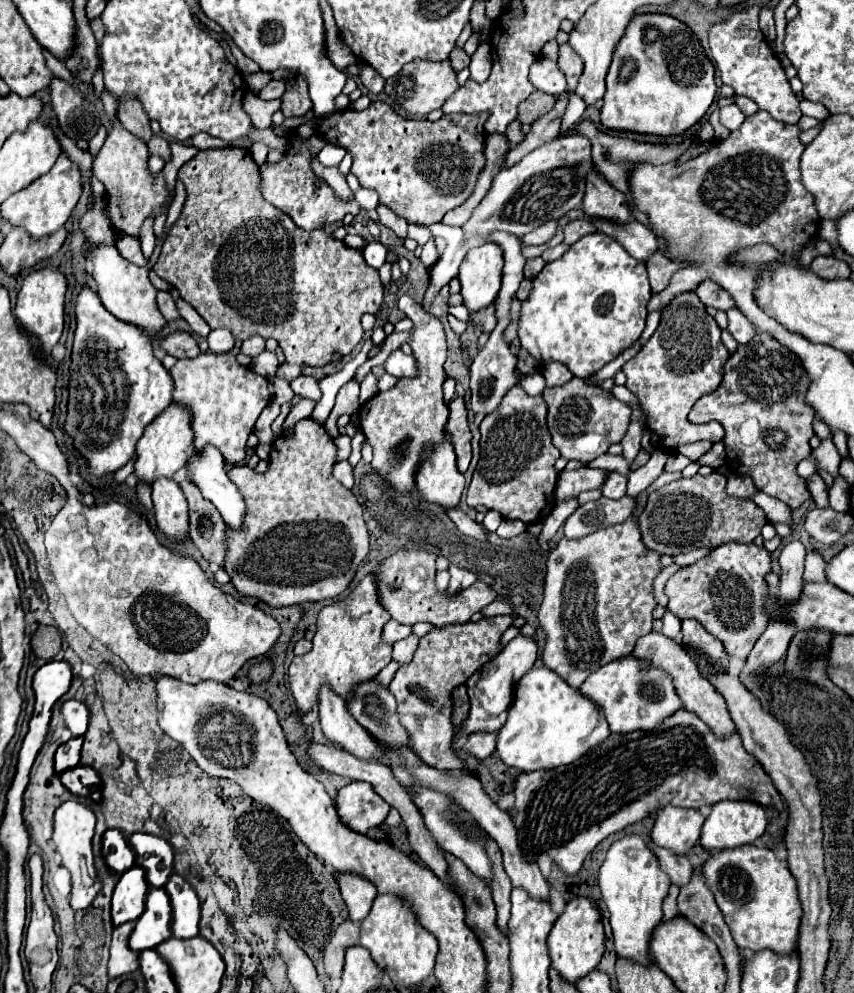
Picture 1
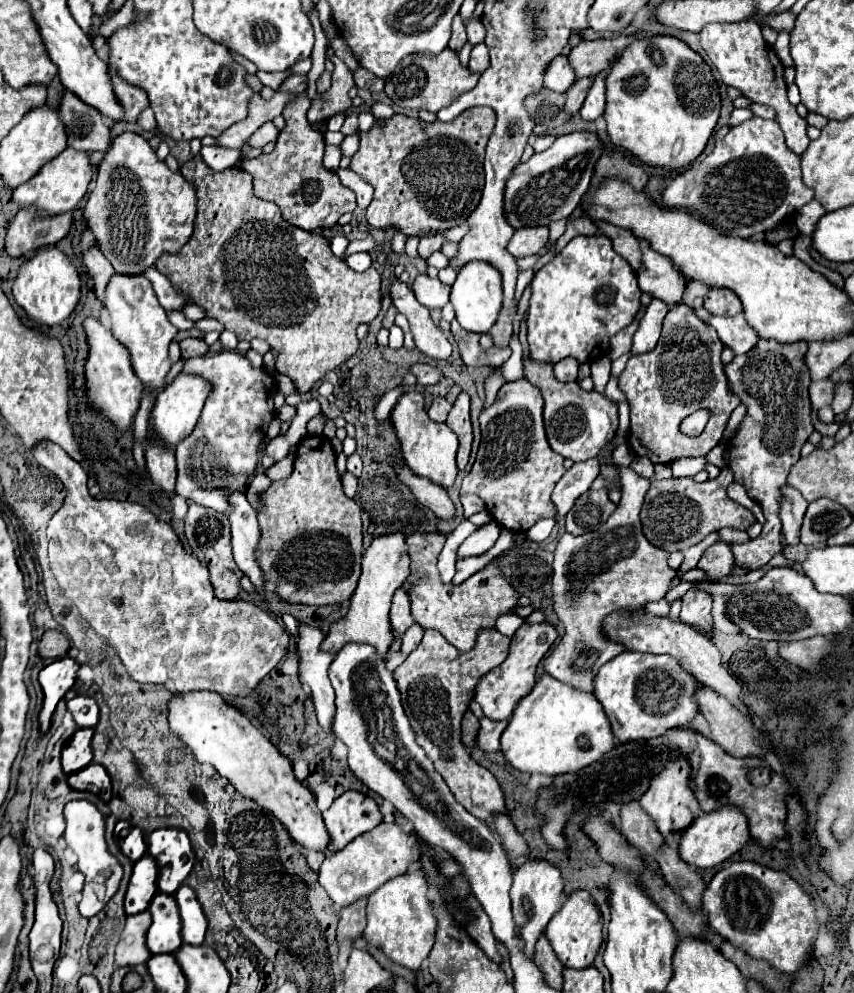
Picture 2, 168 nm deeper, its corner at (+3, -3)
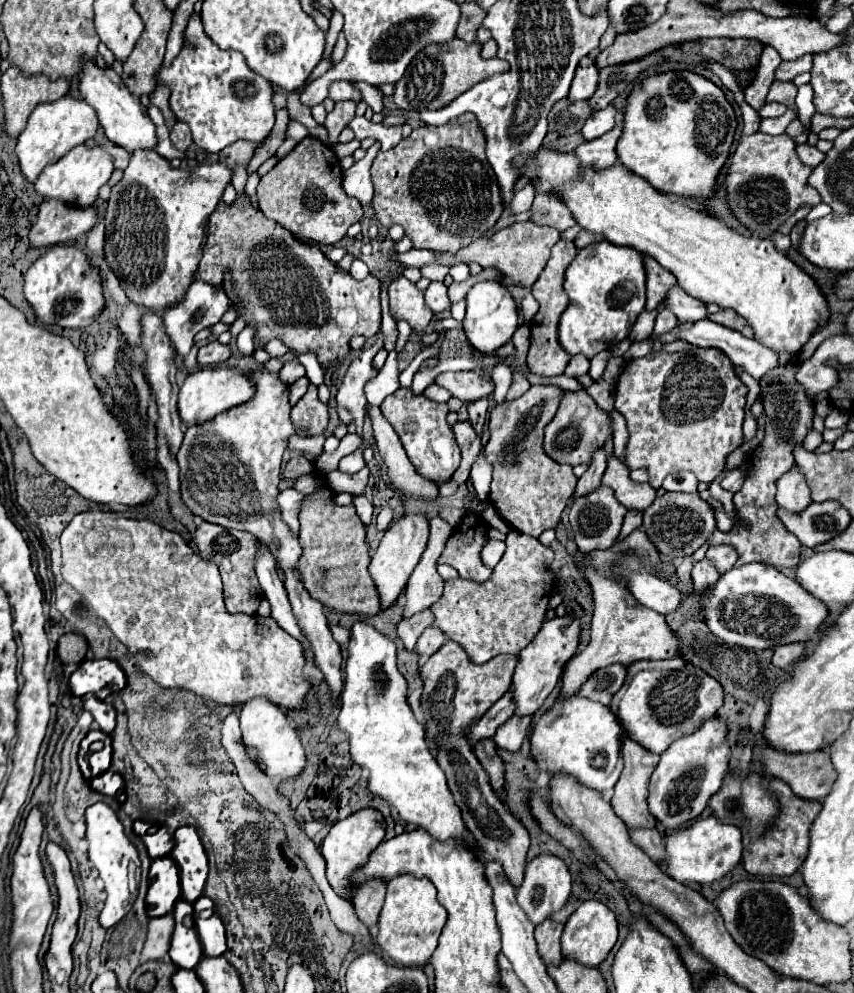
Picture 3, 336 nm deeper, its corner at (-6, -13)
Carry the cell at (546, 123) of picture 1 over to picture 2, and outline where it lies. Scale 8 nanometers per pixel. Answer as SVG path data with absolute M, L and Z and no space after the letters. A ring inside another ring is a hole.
M585 77L585 79L577 79L569 89L567 89L567 101L565 101L565 113L569 115L575 115L579 113L583 101L585 101L585 95L587 95L587 89L591 87L591 81L593 77Z

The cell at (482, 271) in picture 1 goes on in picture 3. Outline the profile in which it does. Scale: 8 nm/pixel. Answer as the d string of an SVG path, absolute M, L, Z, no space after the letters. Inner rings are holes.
M498 281L476 283L466 295L466 317L464 317L462 325L464 325L464 333L470 341L470 345L484 355L494 353L496 349L506 345L518 327L516 303L514 303L512 295L508 293L508 289L504 285L498 285Z

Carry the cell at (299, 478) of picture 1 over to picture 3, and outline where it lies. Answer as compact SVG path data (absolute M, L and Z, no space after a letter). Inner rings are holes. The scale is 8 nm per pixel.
M328 489L310 495L300 511L300 545L304 553L298 561L298 571L308 593L316 601L336 609L338 613L358 615L358 605L368 615L378 615L384 611L376 585L368 571L370 555L366 543L366 529L356 515L354 505L334 505L332 493Z

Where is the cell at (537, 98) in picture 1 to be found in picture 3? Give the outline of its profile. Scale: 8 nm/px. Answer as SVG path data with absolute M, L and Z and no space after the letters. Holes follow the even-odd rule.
M566 97L554 103L548 115L548 123L550 123L550 129L556 131L558 135L572 135L572 133L580 133L582 125L592 113L594 109L590 109L588 101L570 101Z

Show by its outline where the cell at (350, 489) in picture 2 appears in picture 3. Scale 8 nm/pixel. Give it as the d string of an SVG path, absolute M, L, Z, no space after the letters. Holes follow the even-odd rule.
M358 495L358 497L354 497L354 507L356 507L356 513L358 513L358 517L362 519L362 523L364 523L364 525L370 525L370 521L372 521L372 511L374 511L372 503L370 503L364 495Z

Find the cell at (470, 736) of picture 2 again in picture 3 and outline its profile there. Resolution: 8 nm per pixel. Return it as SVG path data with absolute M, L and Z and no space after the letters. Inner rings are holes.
M492 739L478 741L474 745L474 751L476 751L480 765L486 769L486 773L490 777L490 785L492 785L494 793L498 793L498 797L504 801L504 763L502 763L500 755L496 753L494 741Z

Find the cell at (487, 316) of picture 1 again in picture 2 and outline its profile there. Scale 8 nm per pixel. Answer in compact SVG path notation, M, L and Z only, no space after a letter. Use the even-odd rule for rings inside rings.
M455 319L451 321L451 333L461 349L461 357L465 361L465 365L485 365L481 363L481 355L483 355L483 349L479 347L479 339L481 334L473 333L473 331L465 331Z

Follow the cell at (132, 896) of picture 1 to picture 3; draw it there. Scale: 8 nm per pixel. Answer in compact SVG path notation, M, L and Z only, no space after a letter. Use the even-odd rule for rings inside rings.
M162 857L154 863L154 869L156 873L146 895L146 911L150 917L160 917L170 913L170 909L174 909L174 901L180 897L178 867L170 861L170 857Z

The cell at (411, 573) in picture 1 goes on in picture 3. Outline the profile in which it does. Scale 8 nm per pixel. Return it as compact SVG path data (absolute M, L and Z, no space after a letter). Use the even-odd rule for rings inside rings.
M510 531L506 537L506 553L488 581L446 581L442 597L430 607L434 625L446 637L460 643L474 663L486 663L500 653L518 655L536 637L546 619L548 603L554 595L552 559L554 551L550 547L530 535Z

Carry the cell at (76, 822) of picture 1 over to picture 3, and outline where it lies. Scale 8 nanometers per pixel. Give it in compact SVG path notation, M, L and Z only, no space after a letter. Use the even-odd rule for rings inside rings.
M108 803L90 805L86 809L86 825L88 825L86 839L90 843L90 847L88 847L90 861L98 869L100 879L106 883L108 899L106 899L106 905L100 913L100 925L108 929L108 927L116 925L128 913L128 901L132 899L132 893L130 893L130 887L128 887L128 865L134 857L138 857L138 851L136 851L134 843L126 837L124 825L120 823L116 811Z

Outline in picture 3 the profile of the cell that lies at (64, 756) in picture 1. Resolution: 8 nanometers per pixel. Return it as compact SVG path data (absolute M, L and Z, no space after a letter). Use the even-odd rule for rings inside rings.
M92 729L80 743L78 763L82 775L90 781L104 771L108 771L112 763L112 739L100 729ZM96 747L96 749L94 749Z

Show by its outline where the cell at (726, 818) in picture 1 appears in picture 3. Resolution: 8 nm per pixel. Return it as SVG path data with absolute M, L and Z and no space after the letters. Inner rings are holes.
M706 817L706 819L698 819L694 825L676 831L674 835L666 837L666 857L662 867L666 865L666 873L680 881L680 883L712 883L716 879L722 879L728 871L732 871L742 857L742 835L736 829L736 825L730 823L720 823L716 817Z

